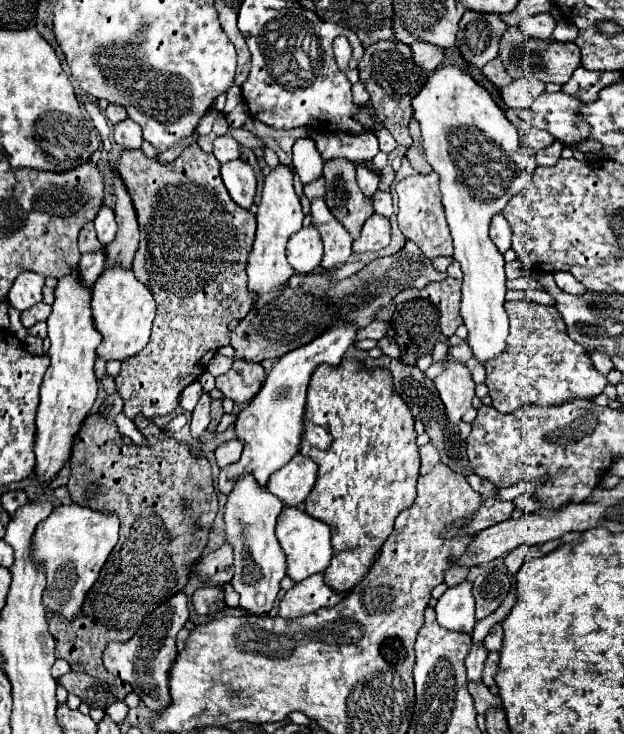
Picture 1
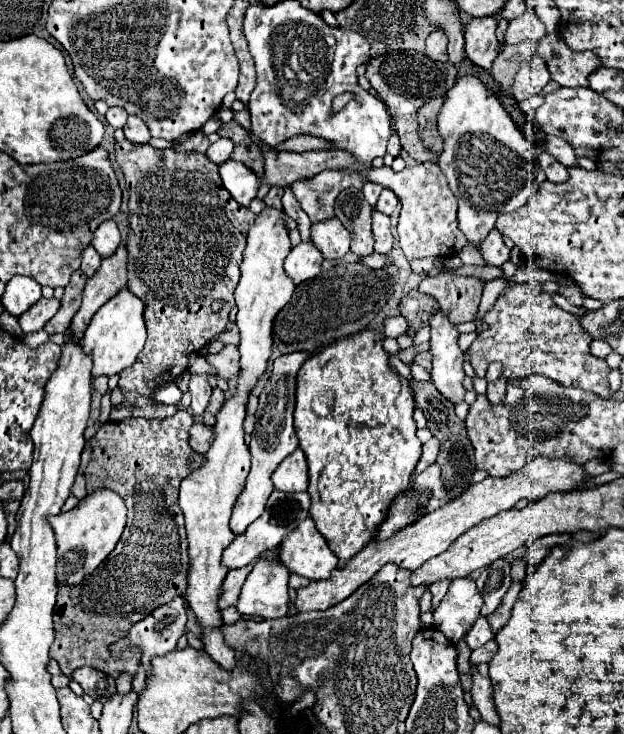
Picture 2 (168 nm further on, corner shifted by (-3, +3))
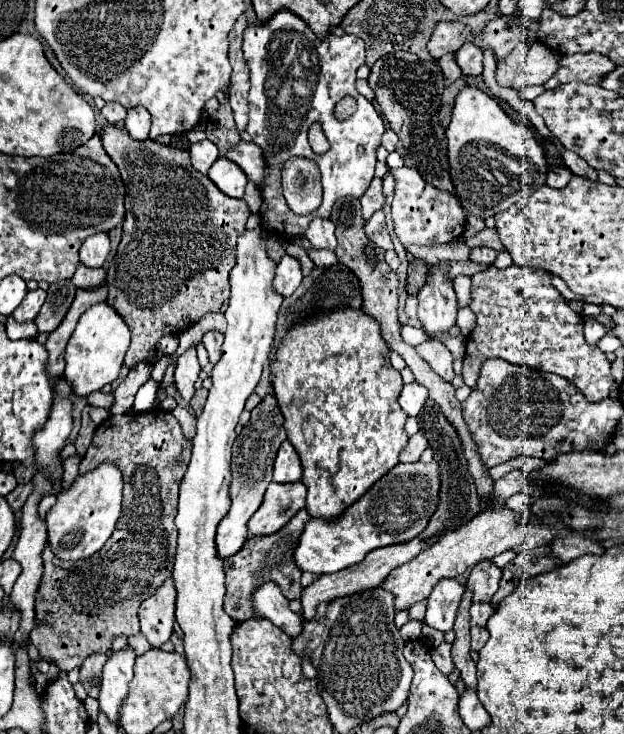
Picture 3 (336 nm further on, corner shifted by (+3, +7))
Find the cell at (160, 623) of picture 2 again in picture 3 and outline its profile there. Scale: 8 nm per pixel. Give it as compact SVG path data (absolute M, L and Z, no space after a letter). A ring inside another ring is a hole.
M171 578L139 606L139 622L153 648L163 646L171 638L175 624L175 586Z

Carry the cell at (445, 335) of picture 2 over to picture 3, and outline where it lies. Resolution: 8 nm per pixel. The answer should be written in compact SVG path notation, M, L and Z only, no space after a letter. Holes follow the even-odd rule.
M431 268L425 286L417 294L419 320L431 340L439 340L441 334L449 334L449 328L457 320L457 298L451 278L445 276L445 268Z

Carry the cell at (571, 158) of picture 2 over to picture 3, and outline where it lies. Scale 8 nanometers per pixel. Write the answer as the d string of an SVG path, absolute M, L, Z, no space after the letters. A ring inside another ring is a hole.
M561 148L561 158L563 158L563 164L573 172L573 174L579 174L579 176L589 176L589 180L597 180L597 172L585 164L585 160L581 156L577 156L577 152L571 152L567 148Z

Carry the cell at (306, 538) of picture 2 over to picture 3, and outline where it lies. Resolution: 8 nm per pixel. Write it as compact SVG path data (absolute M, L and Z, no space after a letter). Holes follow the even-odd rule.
M437 462L397 464L337 522L309 520L303 528L293 560L301 572L333 574L361 562L373 548L417 538L435 512L439 496Z

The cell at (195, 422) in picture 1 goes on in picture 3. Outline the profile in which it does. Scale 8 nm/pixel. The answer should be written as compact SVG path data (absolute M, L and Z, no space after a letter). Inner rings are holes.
M189 348L177 360L177 368L175 368L175 386L185 402L191 402L191 398L195 396L195 382L199 378L199 372L201 372L201 366L197 360L197 352L195 348Z

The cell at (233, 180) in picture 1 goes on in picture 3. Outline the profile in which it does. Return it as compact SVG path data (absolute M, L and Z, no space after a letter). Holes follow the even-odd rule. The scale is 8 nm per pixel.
M219 158L209 168L207 174L211 176L211 180L217 184L217 188L223 194L227 194L231 198L243 198L243 192L245 192L245 186L247 186L247 176L229 158Z

